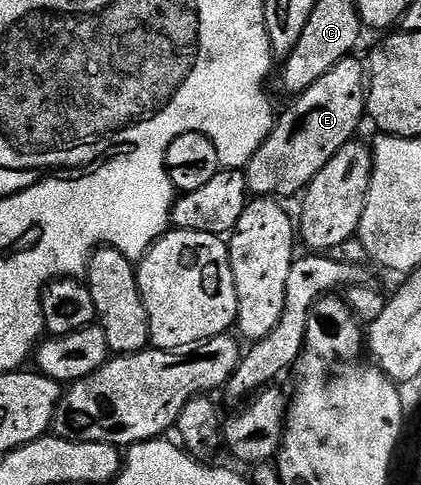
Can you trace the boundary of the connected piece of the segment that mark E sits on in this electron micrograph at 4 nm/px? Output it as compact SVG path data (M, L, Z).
M357 57L343 59L325 76L295 98L295 103L286 110L273 124L266 142L258 149L244 169L249 190L258 197L287 199L294 194L301 194L308 183L321 171L322 166L329 163L330 158L338 153L342 145L351 142L362 119L367 112L367 70L363 60Z

